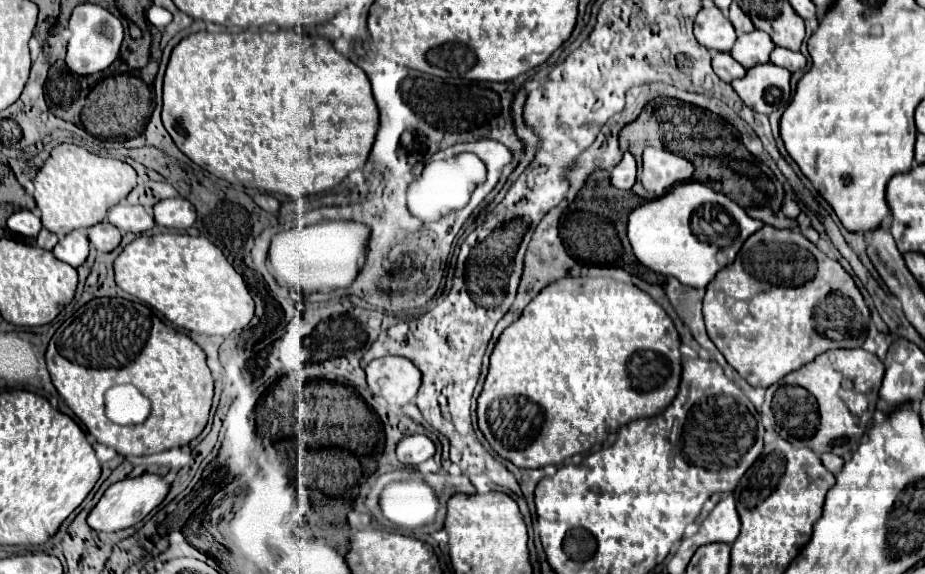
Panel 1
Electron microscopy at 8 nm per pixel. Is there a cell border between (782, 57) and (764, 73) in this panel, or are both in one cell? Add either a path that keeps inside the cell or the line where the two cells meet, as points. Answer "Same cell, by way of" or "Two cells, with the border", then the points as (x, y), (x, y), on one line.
Two cells, with the border (770, 61), (775, 66), (786, 68), (791, 73)

